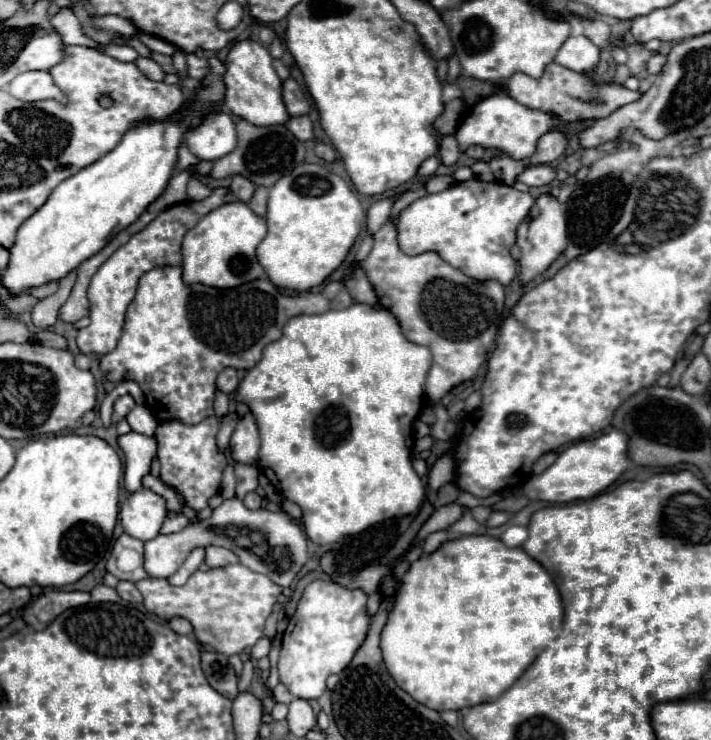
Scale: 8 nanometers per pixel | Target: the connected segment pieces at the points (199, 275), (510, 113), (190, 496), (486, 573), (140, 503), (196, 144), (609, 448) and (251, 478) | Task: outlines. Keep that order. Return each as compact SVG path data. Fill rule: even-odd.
M243 201L223 203L205 215L183 239L183 279L185 283L205 283L209 287L237 287L249 279L259 279L265 271L255 257L257 245L267 233L265 219L255 215Z
M497 93L497 95L483 99L481 103L477 103L465 115L465 119L461 119L461 127L457 127L457 131L455 131L455 139L459 141L459 147L463 151L469 145L481 145L481 147L491 147L491 149L503 151L515 159L525 159L525 157L533 155L539 137L545 131L549 131L549 127L553 127L553 119L549 119L549 115L545 115L543 111L527 109L525 105L519 105L513 97L509 97L505 93Z
M207 417L197 425L183 425L179 421L161 423L155 431L159 441L159 463L161 463L161 481L173 485L183 493L187 505L195 511L207 505L207 501L219 493L221 475L227 465L223 453L217 451L215 437L219 431L217 417Z
M467 535L463 539L455 539L455 541L447 541L445 545L441 545L439 551L435 551L429 557L423 557L419 561L415 561L409 569L409 573L401 579L401 589L395 595L395 605L393 611L387 619L387 625L381 633L381 649L383 649L383 661L385 667L389 671L389 675L393 675L393 679L397 681L397 685L405 691L409 691L409 695L413 695L413 699L417 699L419 703L425 703L429 709L435 711L447 711L447 709L463 709L463 707L473 707L485 701L495 701L503 691L507 691L521 675L523 671L535 661L535 657L559 635L559 629L563 625L563 605L561 605L561 595L551 579L551 575L535 561L529 559L529 555L525 555L523 549L509 549L505 547L499 539L489 537L489 535Z
M151 489L131 493L119 511L123 531L141 541L157 537L167 515L169 509L165 497L153 493Z
M221 111L221 115L205 119L197 131L189 131L189 139L185 139L185 143L201 161L215 161L225 157L237 147L233 117Z
M613 429L607 435L589 441L577 441L569 445L557 461L545 469L541 475L533 475L523 491L529 499L541 499L549 503L569 503L575 499L591 499L613 485L627 469L629 469L629 453L627 453L629 437L627 433Z
M235 465L235 479L237 479L237 489L235 489L235 497L237 499L243 499L247 493L255 491L255 487L259 485L257 483L257 467L241 467L241 465Z

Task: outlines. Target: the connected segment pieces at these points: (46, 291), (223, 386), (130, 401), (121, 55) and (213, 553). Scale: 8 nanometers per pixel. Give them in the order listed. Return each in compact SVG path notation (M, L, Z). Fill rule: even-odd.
M45 283L45 285L41 285L41 287L31 287L29 289L29 293L33 295L33 297L37 297L37 299L43 299L43 297L49 297L49 295L53 295L57 291L57 283Z
M225 369L225 371L219 373L219 377L217 377L217 389L219 391L229 395L237 389L237 385L239 385L239 377L237 377L235 369Z
M129 393L117 397L115 403L113 403L113 417L111 417L111 421L113 421L113 423L119 423L121 419L127 417L127 413L129 413L133 407L135 407L135 399L133 399Z
M105 45L105 47L101 47L101 51L105 51L107 55L113 55L115 59L121 59L121 61L135 61L139 55L137 55L137 51L133 49L133 47L129 47L129 45Z
M207 547L205 549L207 557L205 557L205 563L209 567L223 567L225 563L237 563L237 555L233 555L233 551L225 549L225 547Z

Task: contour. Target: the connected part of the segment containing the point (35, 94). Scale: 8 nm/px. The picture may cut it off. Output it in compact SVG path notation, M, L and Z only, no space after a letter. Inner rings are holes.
M27 71L17 75L7 91L23 101L41 101L41 99L59 99L61 89L55 85L49 71Z

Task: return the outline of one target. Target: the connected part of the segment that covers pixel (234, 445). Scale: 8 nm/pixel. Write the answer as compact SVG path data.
M245 415L231 435L231 457L243 465L257 465L259 431L253 415Z

